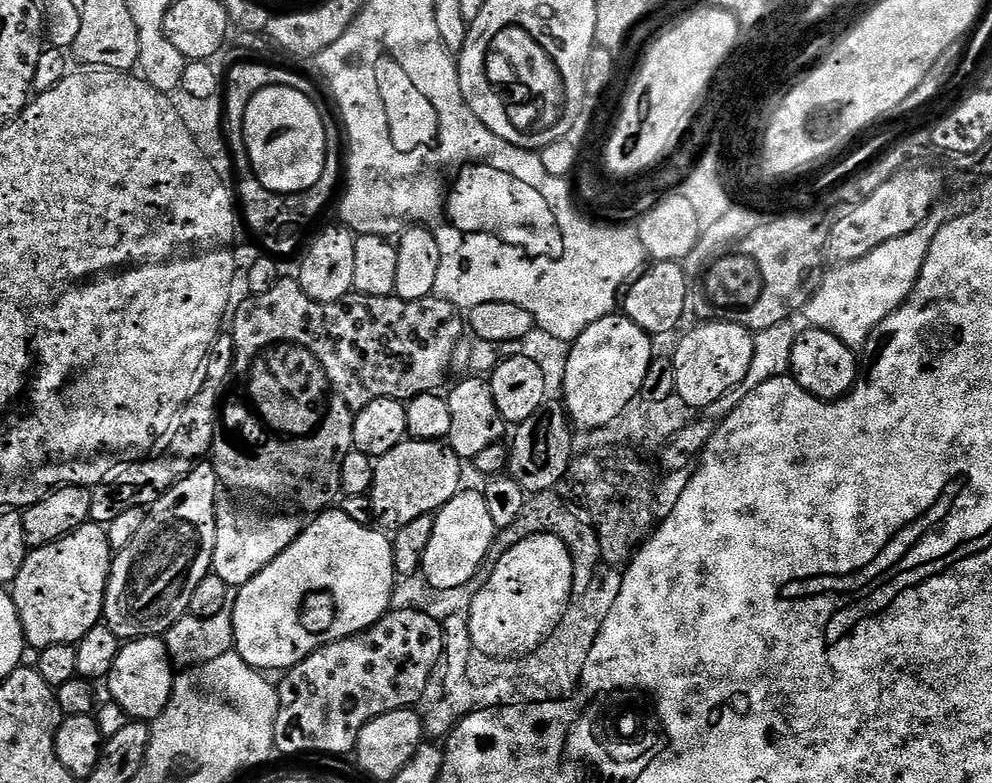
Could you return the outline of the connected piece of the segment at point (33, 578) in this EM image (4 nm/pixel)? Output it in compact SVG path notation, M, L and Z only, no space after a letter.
M91 522L46 546L31 549L26 562L22 562L22 570L18 570L18 578L10 586L12 601L20 615L20 624L24 627L25 641L31 647L33 644L36 650L58 646L59 643L79 644L94 625L101 623L113 559L114 549L108 541L105 525Z

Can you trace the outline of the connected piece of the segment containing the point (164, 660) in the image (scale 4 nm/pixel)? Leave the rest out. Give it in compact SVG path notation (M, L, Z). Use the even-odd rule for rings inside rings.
M141 636L138 640L129 640L121 647L118 658L106 678L108 693L112 701L136 722L153 722L170 702L174 665L168 656L167 646L158 636Z

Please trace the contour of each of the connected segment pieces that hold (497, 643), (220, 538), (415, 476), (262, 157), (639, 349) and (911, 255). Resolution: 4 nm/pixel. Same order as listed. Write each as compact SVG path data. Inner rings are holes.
M542 533L539 536L526 538L518 542L503 554L498 562L498 570L490 574L490 582L482 586L482 591L472 596L472 605L466 608L470 622L472 647L481 657L495 657L498 660L511 660L525 656L536 648L544 646L544 639L551 635L557 625L557 617L564 609L565 596L568 596L571 565L569 564L569 548L557 536Z
M221 499L216 506L216 545L212 559L212 572L226 582L229 589L238 590L254 578L282 550L286 550L300 536L302 523L296 516L259 516L247 512L230 501Z
M405 438L398 446L394 446L394 450L379 457L375 461L375 466L374 482L370 493L372 510L375 519L381 520L379 521L381 525L389 524L389 529L392 530L399 528L402 524L414 522L414 518L422 518L439 512L442 506L446 506L446 502L450 502L450 498L454 498L462 490L462 484L460 484L462 461L456 451L444 442Z
M275 84L266 90L258 90L258 94L250 98L244 119L244 145L248 151L254 174L266 190L282 194L305 192L318 182L318 178L322 178L322 170L326 166L328 139L324 129L326 117L320 113L316 102L313 97L302 94L297 88L288 84Z
M613 314L594 322L577 340L571 341L569 358L565 364L564 395L562 401L571 417L571 423L577 429L600 428L607 429L620 414L630 405L630 402L640 396L642 378L646 378L646 370L650 370L650 362L654 359L652 352L653 337L643 332L632 320L623 314Z
M926 219L917 228L910 230L910 234L890 238L854 262L837 263L832 266L836 268L829 267L818 290L803 308L802 316L808 319L807 323L811 327L834 334L834 338L838 338L848 348L863 349L873 330L886 317L894 314L894 310L898 310L898 306L902 306L902 302L906 302L914 290L918 274L922 274L922 264L930 254L930 244L934 242L934 234L938 234L940 225L939 219Z

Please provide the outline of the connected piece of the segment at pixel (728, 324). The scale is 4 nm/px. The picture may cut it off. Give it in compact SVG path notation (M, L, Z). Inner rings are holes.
M709 319L709 324L700 324L680 340L676 352L671 353L674 370L678 374L676 394L686 400L692 410L702 410L722 398L726 390L738 386L750 370L754 358L755 335L749 329L730 320Z

